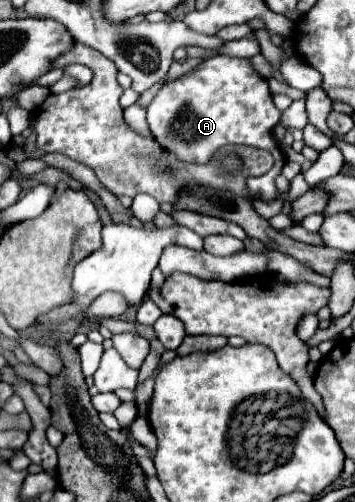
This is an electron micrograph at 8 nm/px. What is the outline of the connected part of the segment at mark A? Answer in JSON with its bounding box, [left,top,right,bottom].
[147,56,285,200]

